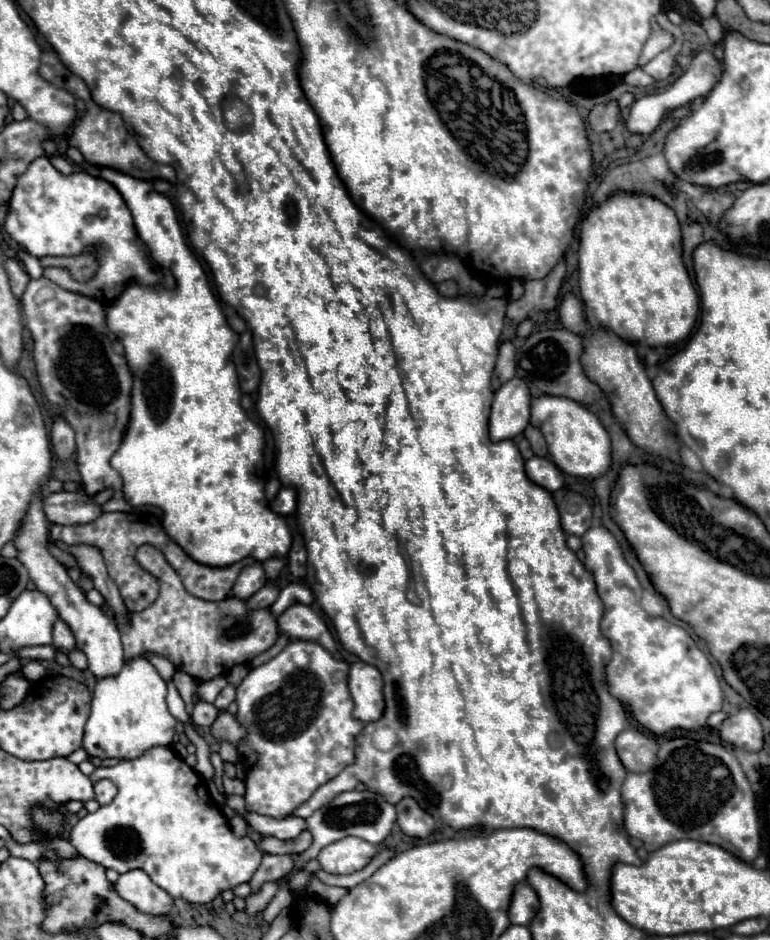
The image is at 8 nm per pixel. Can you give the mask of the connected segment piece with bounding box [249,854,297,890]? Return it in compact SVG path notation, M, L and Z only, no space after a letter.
M265 854L257 872L253 874L251 878L251 890L259 890L265 882L269 880L279 880L283 878L285 874L291 872L293 864L295 864L295 858L297 854L283 854L283 856L271 856L271 854Z

